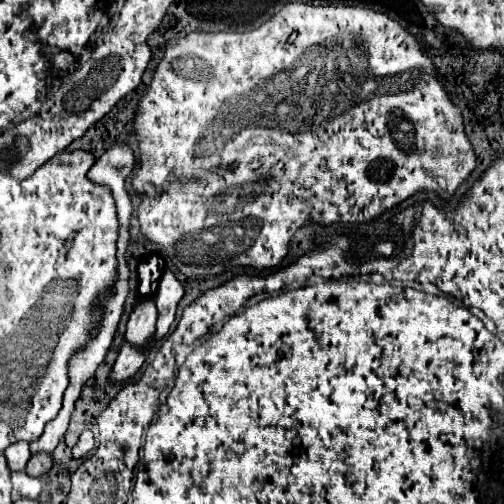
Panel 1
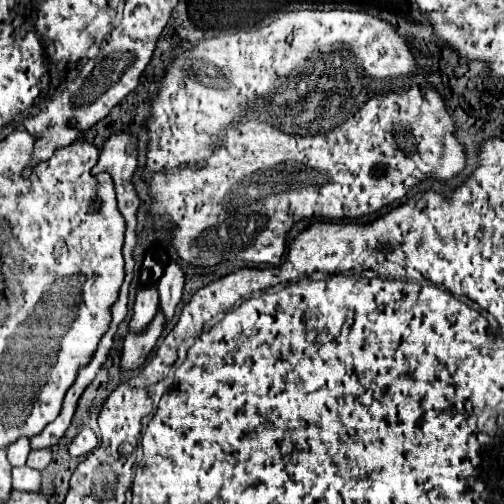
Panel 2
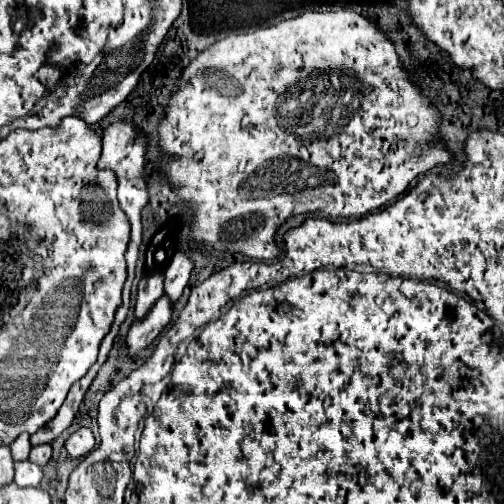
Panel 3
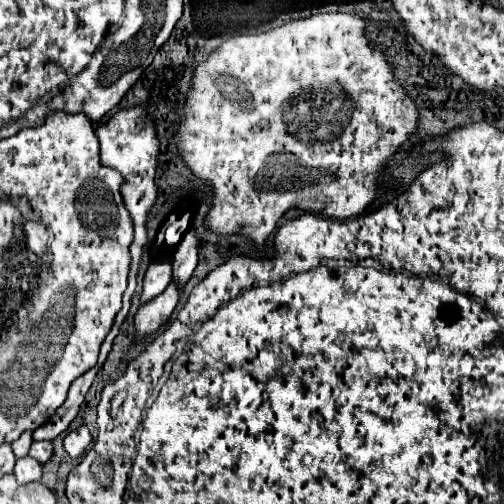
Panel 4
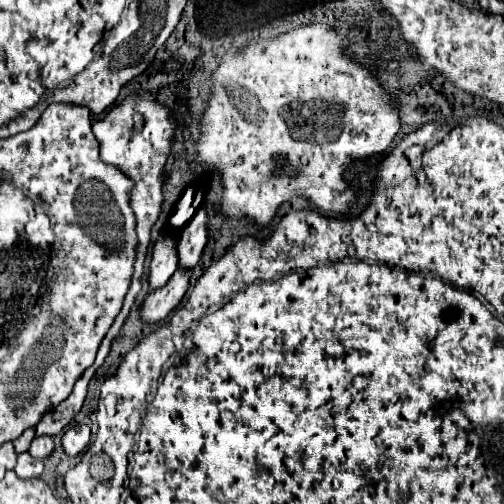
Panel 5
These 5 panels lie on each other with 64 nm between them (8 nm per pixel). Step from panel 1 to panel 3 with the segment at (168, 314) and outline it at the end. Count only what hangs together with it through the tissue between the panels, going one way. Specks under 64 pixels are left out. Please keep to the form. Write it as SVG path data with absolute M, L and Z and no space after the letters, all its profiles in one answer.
M184 248L180 252L176 252L176 256L172 258L170 266L166 268L164 272L164 294L176 302L184 290L184 286L188 284L190 280L190 272L194 268L194 262L190 258L190 252Z

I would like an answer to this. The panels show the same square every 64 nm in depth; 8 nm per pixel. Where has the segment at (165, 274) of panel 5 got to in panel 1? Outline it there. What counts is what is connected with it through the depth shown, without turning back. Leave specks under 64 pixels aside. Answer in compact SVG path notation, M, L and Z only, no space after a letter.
M144 296L134 312L130 314L130 320L128 320L128 330L126 330L126 340L130 344L136 344L136 346L142 346L146 344L154 330L156 330L156 304L154 304L154 298L150 296Z

